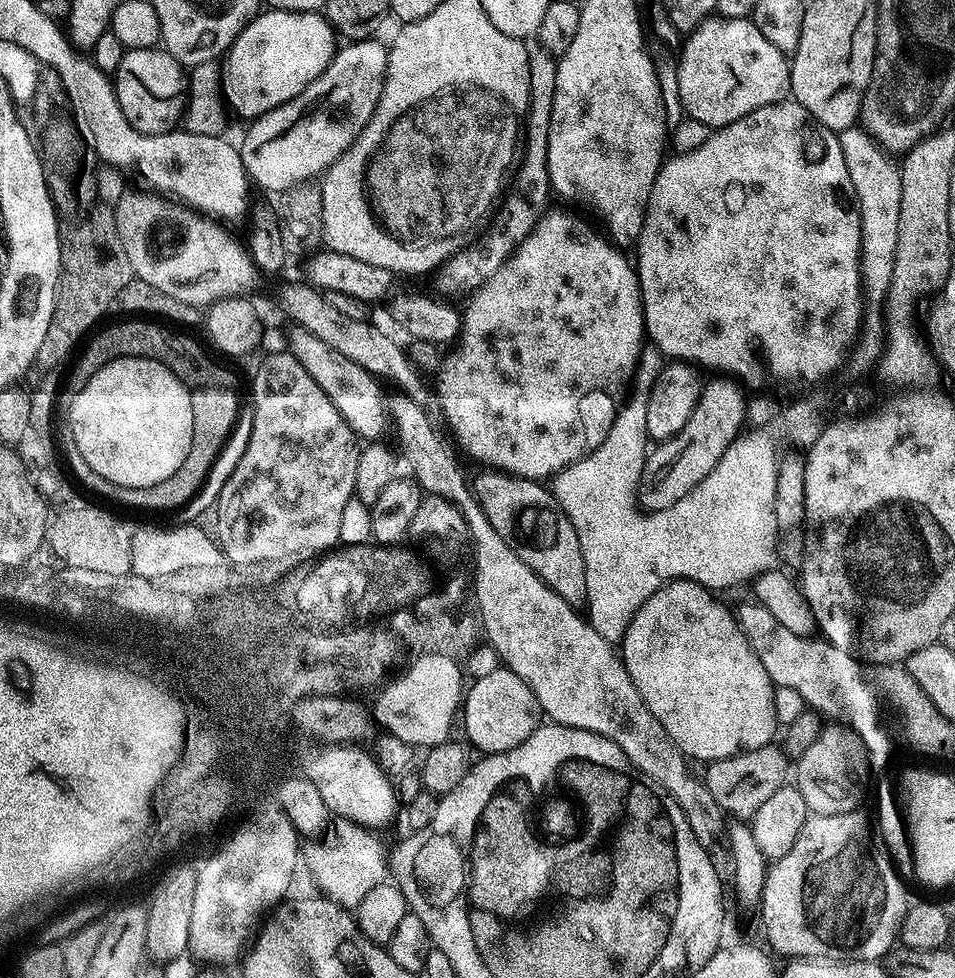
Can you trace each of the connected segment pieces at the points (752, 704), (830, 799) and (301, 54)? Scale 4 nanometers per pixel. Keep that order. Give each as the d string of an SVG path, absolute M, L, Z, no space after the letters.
M673 580L666 583L654 594L650 594L650 598L646 598L646 602L642 602L638 614L634 614L634 618L630 622L630 626L626 630L622 641L624 665L634 682L634 686L638 690L638 694L642 694L650 714L654 714L654 718L658 718L658 722L662 722L666 734L670 734L672 741L679 746L680 751L685 756L693 761L704 760L703 762L725 760L731 756L736 756L740 752L749 752L755 748L761 748L773 743L774 737L772 735L775 732L777 735L778 732L776 715L774 714L774 694L776 693L776 688L773 685L771 676L767 673L765 667L762 666L762 662L759 661L758 654L752 648L751 642L744 637L743 631L737 624L735 615L730 610L728 613L727 608L722 604L718 604L712 596L713 593L709 589L696 584L692 580Z
M828 722L821 727L814 742L794 764L794 787L806 798L809 813L846 814L861 807L864 787L868 784L870 753L862 738L840 722Z
M264 10L259 14L251 17L248 23L245 24L244 29L236 35L236 40L228 48L226 55L222 60L222 97L225 105L229 109L232 108L240 116L245 116L245 121L251 122L258 116L264 116L270 110L274 110L278 106L282 106L286 102L290 102L298 94L302 94L302 90L306 90L306 86L310 86L310 82L315 80L324 73L326 66L332 60L332 57L336 55L338 51L337 33L334 31L331 24L320 12L281 12L279 10Z

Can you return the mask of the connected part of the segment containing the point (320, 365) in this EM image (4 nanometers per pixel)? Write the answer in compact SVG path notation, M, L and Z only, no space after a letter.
M301 335L293 338L290 355L298 358L306 374L310 374L310 378L314 378L318 386L322 386L326 398L334 402L338 414L342 414L342 418L361 441L379 441L380 435L384 432L384 396L376 385L377 377L362 366L358 366L358 362L350 362L350 358L326 346L326 342L322 342L317 336Z

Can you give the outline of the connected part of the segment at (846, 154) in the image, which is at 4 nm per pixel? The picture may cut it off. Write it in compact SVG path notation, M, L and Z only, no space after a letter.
M863 127L845 128L839 133L843 158L850 170L851 182L854 183L855 193L858 194L860 221L862 222L863 242L861 244L861 275L864 290L867 295L888 294L892 285L894 262L898 240L898 222L901 220L902 182L899 161L890 156L883 145Z

